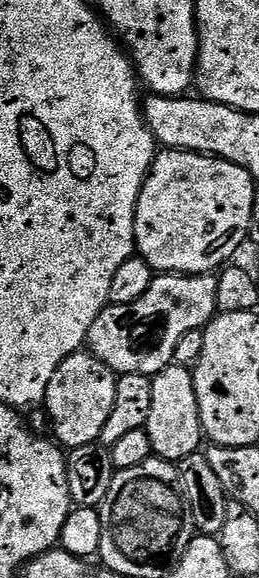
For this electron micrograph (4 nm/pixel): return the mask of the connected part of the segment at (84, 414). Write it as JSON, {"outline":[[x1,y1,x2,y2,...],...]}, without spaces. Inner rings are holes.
{"outline":[[88,350,71,354,59,362,51,382,47,382,43,408,49,411,49,420,53,423,52,435,62,449,72,450,100,441,103,426,107,426,107,417,115,407,117,377,118,373,112,372]]}

